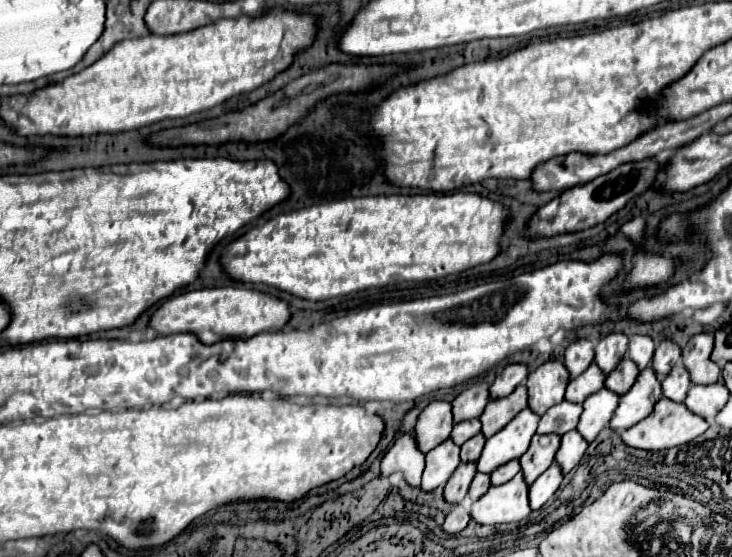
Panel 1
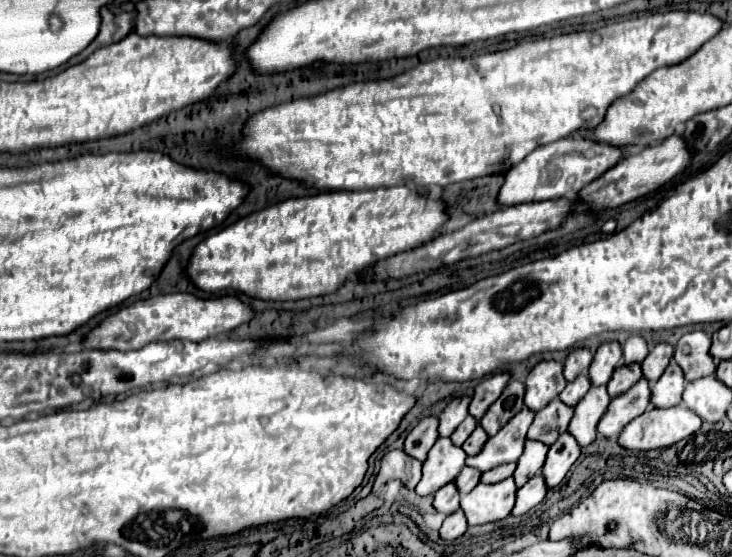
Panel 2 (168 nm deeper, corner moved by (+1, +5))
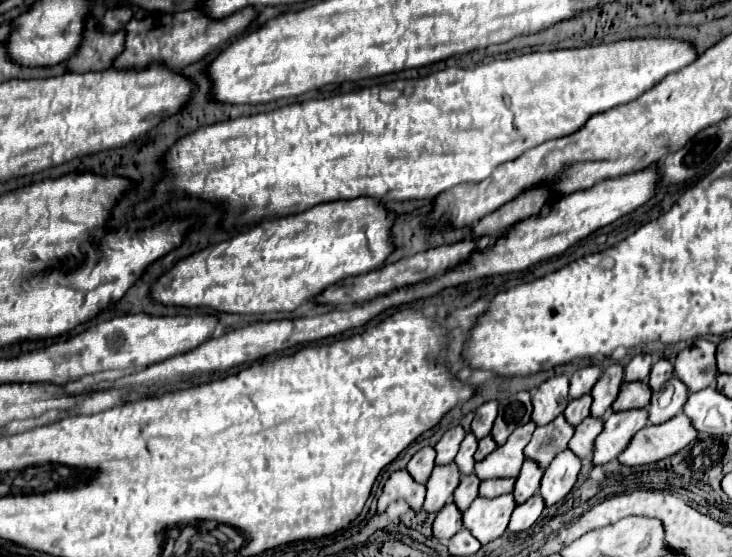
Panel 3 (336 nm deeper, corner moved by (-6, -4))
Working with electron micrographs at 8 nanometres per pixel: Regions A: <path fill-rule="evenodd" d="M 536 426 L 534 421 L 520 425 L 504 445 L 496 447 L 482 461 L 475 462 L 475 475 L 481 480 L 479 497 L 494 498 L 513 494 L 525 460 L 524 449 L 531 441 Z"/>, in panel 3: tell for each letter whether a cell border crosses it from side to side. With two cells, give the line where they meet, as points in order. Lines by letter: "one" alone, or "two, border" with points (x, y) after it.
A: two, border (516, 478), (513, 476), (495, 477), (481, 481)

